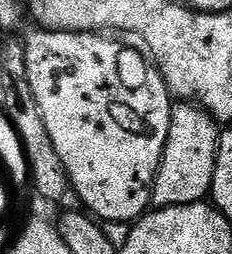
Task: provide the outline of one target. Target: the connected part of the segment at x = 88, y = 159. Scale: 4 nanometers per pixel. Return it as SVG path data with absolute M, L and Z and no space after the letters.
M34 31L25 37L25 70L29 74L29 86L33 90L33 98L37 98L37 110L41 110L41 119L45 121L45 126L49 129L49 138L53 138L53 147L57 150L61 162L65 162L65 170L69 174L71 185L75 187L77 194L83 200L83 208L103 222L108 222L107 220L138 221L148 211L151 204L151 186L155 182L155 175L159 169L169 134L173 97L170 90L167 89L162 74L138 47L136 47L137 49L126 48L125 45L110 40L110 38L115 39L110 35L98 32Z

